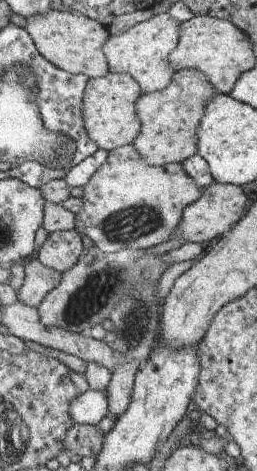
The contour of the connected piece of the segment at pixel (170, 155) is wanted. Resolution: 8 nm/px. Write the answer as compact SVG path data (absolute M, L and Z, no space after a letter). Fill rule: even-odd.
M199 70L175 71L170 82L158 92L142 93L134 103L141 129L131 145L151 166L182 163L197 151L197 129L205 113L206 103L217 94L210 80Z

